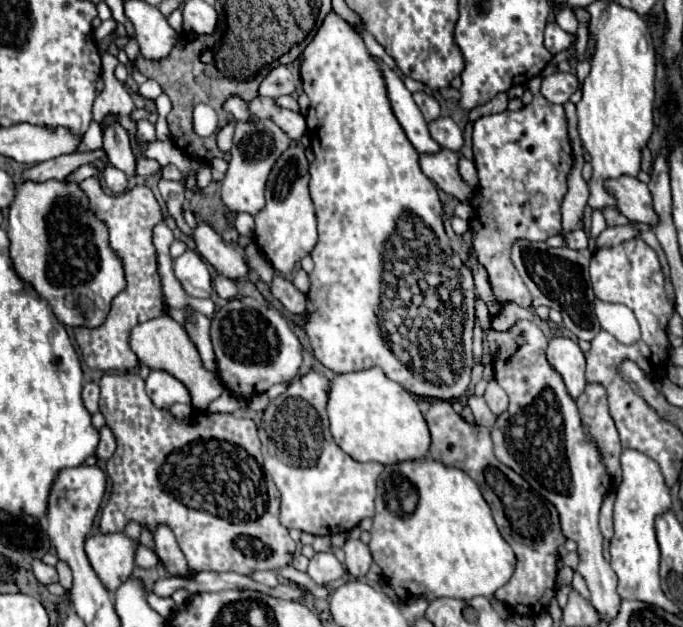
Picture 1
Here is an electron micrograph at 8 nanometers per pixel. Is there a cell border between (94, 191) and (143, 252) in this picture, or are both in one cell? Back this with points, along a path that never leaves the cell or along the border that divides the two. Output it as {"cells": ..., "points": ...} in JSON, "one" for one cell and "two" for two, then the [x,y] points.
{"cells":"one","points":[[108,216],[142,252]]}

